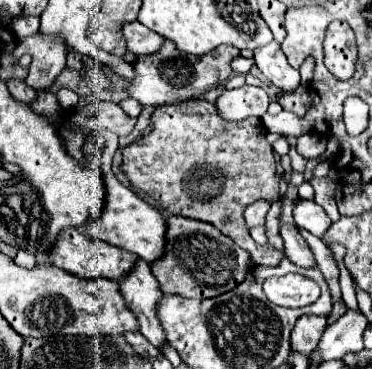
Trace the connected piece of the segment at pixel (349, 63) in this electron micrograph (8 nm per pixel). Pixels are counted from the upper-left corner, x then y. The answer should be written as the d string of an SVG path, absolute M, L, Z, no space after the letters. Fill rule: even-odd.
M332 21L324 39L324 63L338 79L350 79L356 65L356 37L346 21Z

